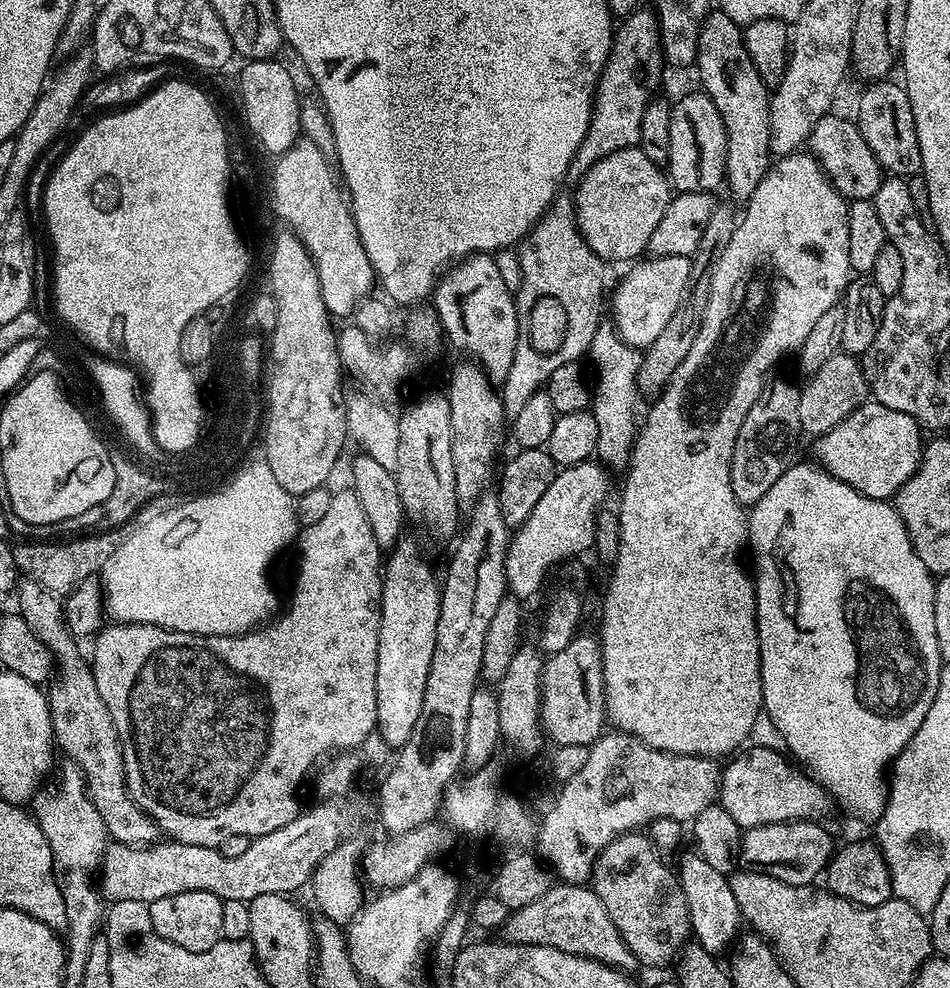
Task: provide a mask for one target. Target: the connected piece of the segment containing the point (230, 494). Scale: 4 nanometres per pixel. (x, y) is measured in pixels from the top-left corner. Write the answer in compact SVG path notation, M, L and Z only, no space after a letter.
M257 462L257 464L250 465L249 468L242 469L225 488L220 488L217 492L210 493L209 496L200 496L186 501L185 504L168 508L165 512L150 517L145 524L137 523L134 534L130 534L130 538L126 538L126 542L122 542L122 546L118 546L118 550L114 550L114 554L110 554L110 558L106 558L104 567L98 573L107 615L109 617L112 615L113 621L122 624L153 624L159 628L167 628L170 632L189 632L195 636L241 636L244 632L253 631L261 622L267 621L270 614L277 611L276 596L272 593L271 582L268 581L268 567L271 566L272 559L288 543L289 547L297 535L296 508L292 504L295 504L294 497L286 490L282 490L282 486L278 486L278 478L274 478L274 474L270 474L270 466Z

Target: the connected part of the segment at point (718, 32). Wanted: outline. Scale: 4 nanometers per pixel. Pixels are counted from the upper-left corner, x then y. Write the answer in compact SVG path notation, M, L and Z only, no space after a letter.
M709 11L704 25L700 27L694 68L695 71L700 71L704 95L712 99L714 106L718 106L718 114L722 114L722 122L726 126L726 188L740 202L747 201L754 190L758 190L758 182L762 182L762 178L768 173L768 156L771 157L773 151L770 146L772 127L768 113L770 88L764 84L747 52L741 25L734 23L722 11Z

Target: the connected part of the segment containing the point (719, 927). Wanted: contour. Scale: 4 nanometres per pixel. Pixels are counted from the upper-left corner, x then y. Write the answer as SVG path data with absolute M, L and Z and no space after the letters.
M688 850L688 853L681 858L678 875L682 894L686 894L686 910L690 914L691 935L695 943L701 944L713 954L721 954L720 952L724 951L727 953L737 943L742 932L740 929L742 917L738 910L738 901L734 899L734 890L730 890L728 876L714 870L714 866L710 866L710 862L706 862L706 858L702 858L694 850Z

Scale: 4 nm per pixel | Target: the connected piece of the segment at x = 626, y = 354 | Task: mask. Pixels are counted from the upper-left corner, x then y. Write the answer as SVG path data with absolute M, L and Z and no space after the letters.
M601 322L592 339L592 345L588 348L587 355L592 356L592 368L596 371L590 405L592 417L598 422L595 459L608 470L613 470L612 468L627 469L632 459L632 446L636 442L638 431L636 379L640 369L641 349L632 348L627 344L617 334L611 323Z

